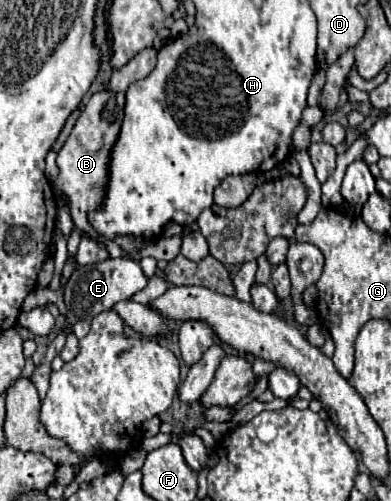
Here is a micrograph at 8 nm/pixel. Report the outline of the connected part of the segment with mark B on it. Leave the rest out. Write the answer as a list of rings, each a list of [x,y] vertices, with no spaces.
[[[95,92],[89,98],[89,102],[85,104],[81,116],[75,122],[75,128],[71,130],[71,136],[67,138],[65,146],[61,148],[61,152],[57,156],[59,178],[53,182],[55,192],[69,196],[71,218],[73,218],[75,226],[81,232],[89,232],[93,238],[103,240],[113,258],[123,258],[125,250],[119,248],[115,242],[101,238],[93,230],[93,226],[89,226],[87,212],[97,210],[105,198],[105,186],[107,186],[107,176],[109,176],[109,150],[113,148],[113,142],[117,140],[121,120],[123,120],[123,104],[117,102],[117,94],[115,92]]]

